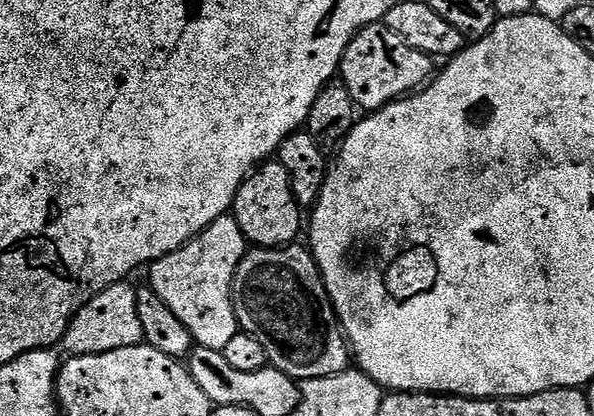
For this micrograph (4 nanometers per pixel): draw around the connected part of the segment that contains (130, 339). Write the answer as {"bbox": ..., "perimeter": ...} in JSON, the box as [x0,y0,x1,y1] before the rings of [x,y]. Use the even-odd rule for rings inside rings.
{"bbox":[63,282,144,356],"perimeter":[[[122,282],[111,286],[107,290],[100,292],[95,298],[91,298],[91,302],[87,302],[87,306],[83,306],[77,311],[73,323],[69,325],[69,329],[65,332],[63,348],[66,348],[66,353],[89,356],[93,352],[119,350],[127,346],[135,346],[144,341],[143,328],[140,325],[139,314],[136,313],[137,288],[131,285],[132,283]]]}

